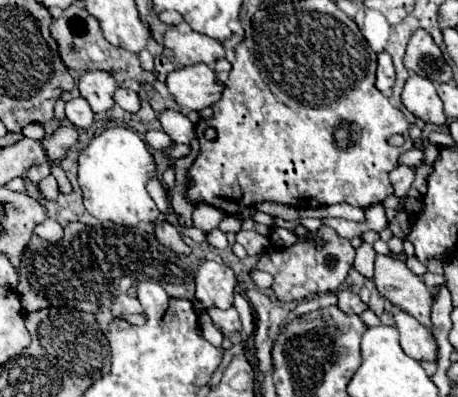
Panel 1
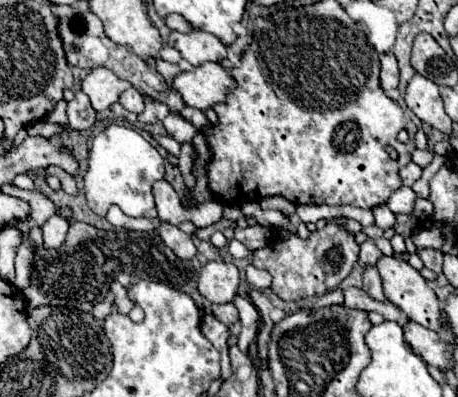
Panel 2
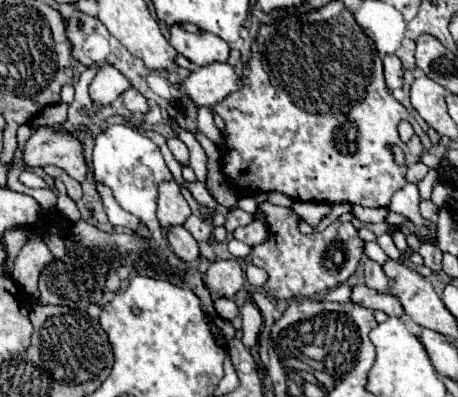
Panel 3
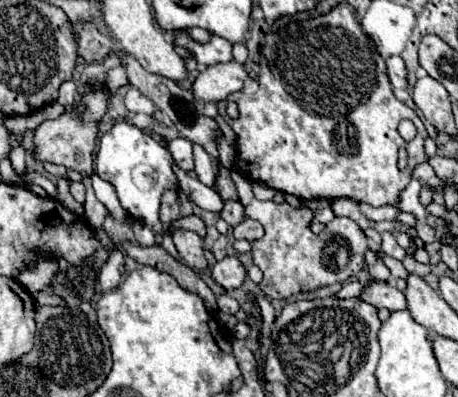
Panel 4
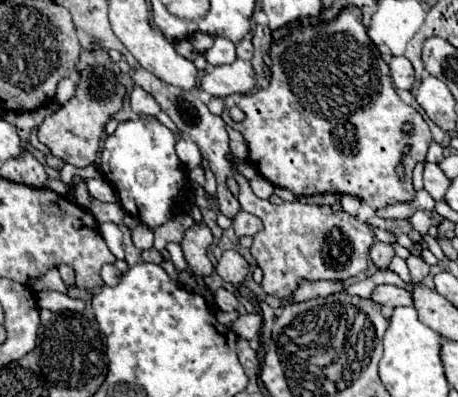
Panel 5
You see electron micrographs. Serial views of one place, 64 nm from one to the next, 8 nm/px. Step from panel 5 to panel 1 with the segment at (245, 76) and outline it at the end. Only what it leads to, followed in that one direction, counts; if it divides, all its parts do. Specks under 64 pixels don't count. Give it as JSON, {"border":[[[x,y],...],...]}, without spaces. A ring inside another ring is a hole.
{"border":[[[194,64],[170,72],[166,86],[180,106],[188,106],[198,112],[216,104],[224,90],[218,82],[218,74],[208,64]]]}

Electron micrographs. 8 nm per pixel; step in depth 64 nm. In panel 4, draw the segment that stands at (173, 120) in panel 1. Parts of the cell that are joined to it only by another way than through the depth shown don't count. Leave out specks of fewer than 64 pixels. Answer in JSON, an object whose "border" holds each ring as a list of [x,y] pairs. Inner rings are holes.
{"border":[[[194,146],[194,162],[196,162],[196,174],[198,174],[200,182],[204,182],[210,188],[216,188],[214,164],[212,164],[212,160],[208,160],[208,154],[204,152],[204,148]]]}

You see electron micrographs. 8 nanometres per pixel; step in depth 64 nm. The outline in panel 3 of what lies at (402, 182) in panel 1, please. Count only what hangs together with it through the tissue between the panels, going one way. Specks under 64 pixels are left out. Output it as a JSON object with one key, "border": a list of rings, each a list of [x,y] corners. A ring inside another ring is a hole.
{"border":[[[418,162],[418,164],[412,164],[412,166],[408,166],[408,174],[406,174],[406,180],[408,182],[420,182],[426,174],[428,174],[428,166],[426,164],[422,164],[422,162]]]}

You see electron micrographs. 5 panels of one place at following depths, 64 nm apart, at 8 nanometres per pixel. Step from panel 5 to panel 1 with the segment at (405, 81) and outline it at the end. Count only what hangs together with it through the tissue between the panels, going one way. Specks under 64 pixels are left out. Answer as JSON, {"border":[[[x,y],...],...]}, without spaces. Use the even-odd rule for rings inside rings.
{"border":[[[388,52],[378,54],[378,72],[376,72],[376,88],[380,92],[388,92],[394,86],[396,72],[394,72],[394,62]]]}

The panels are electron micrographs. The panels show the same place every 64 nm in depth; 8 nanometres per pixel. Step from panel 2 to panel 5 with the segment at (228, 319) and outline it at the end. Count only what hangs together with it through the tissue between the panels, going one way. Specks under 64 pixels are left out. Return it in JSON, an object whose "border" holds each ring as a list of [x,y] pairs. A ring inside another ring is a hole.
{"border":[[[218,288],[216,290],[216,304],[218,304],[218,308],[222,312],[232,312],[232,310],[238,308],[236,296],[230,290],[226,290],[226,288]]]}

